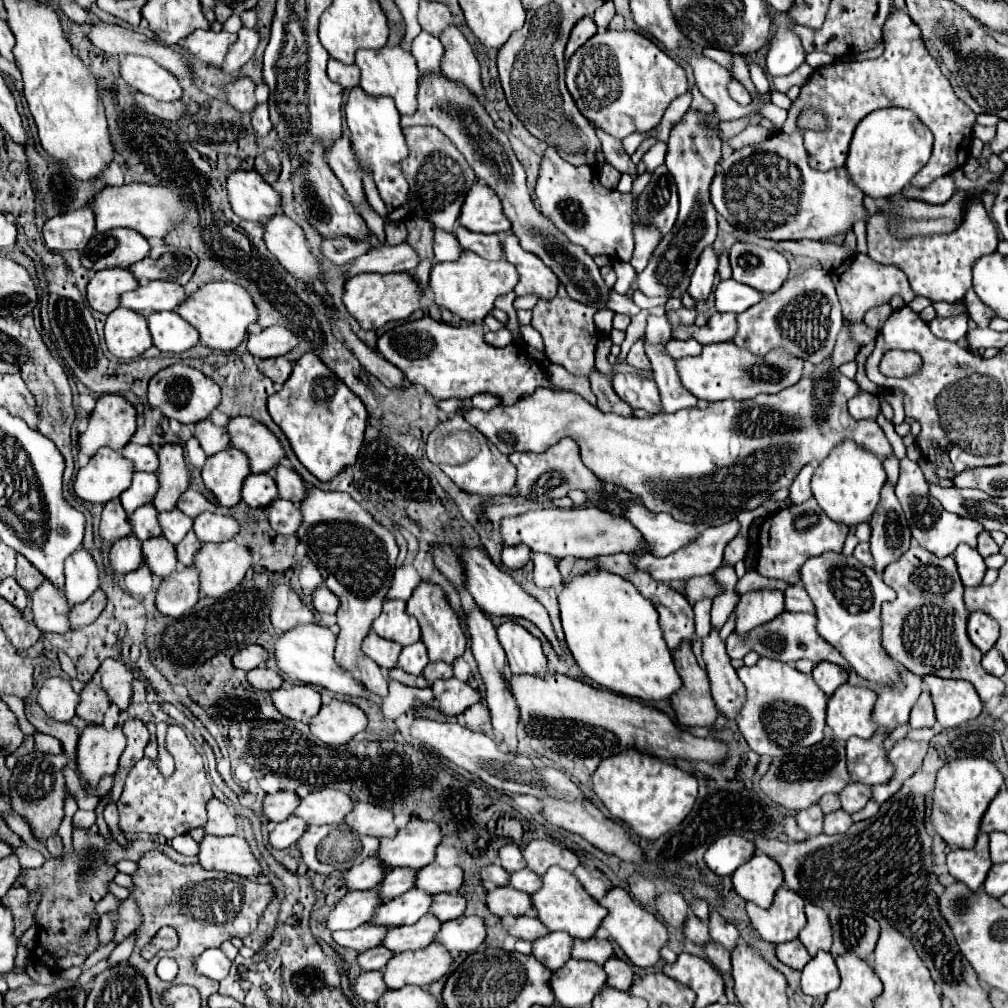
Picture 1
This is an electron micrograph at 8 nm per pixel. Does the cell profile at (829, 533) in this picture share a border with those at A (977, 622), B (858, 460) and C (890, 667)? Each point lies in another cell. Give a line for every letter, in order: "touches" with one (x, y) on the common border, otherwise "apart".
A: apart
B: touches (827, 514)
C: touches (812, 557)

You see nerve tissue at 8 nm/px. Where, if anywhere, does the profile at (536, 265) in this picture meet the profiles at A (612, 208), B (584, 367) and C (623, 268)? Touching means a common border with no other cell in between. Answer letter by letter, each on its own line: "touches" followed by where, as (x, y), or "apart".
A: apart
B: touches (552, 295)
C: apart

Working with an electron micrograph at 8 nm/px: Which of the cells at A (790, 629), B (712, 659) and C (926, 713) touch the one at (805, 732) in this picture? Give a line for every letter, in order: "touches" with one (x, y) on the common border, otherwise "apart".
A: touches (776, 659)
B: touches (745, 691)
C: apart

